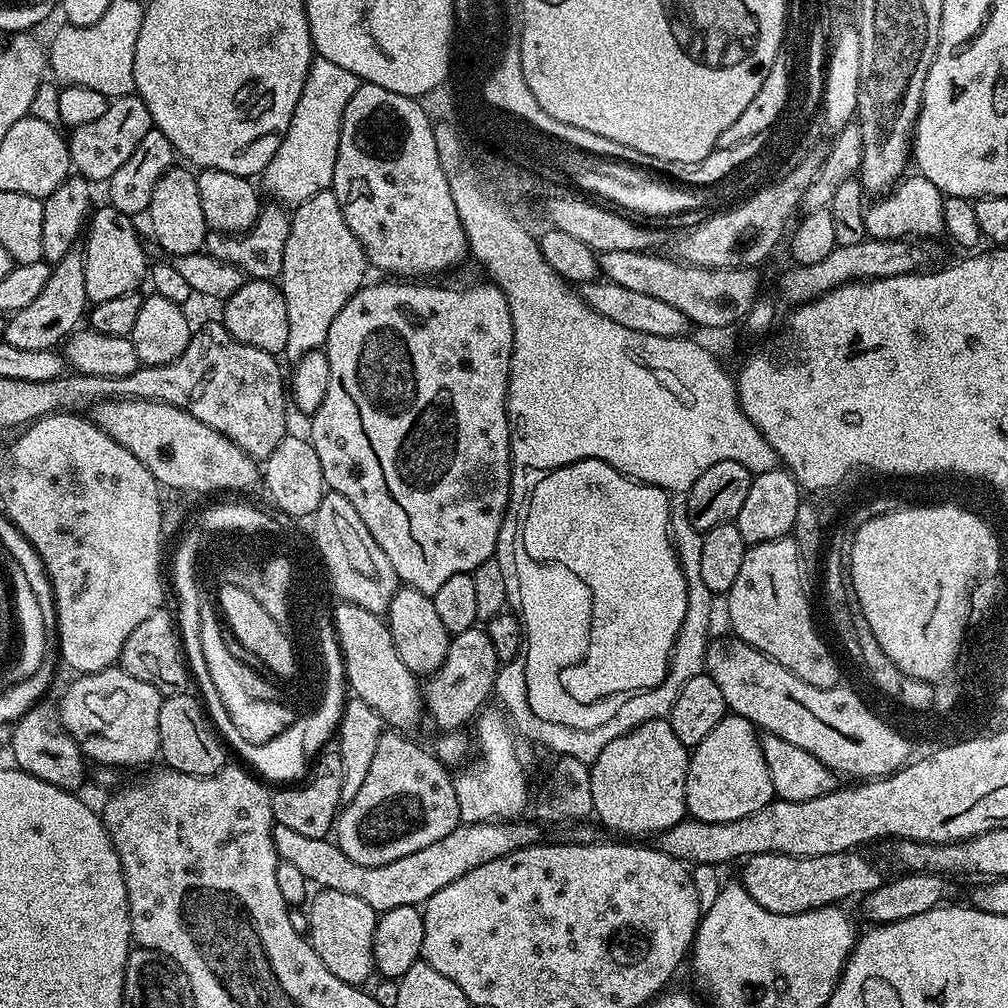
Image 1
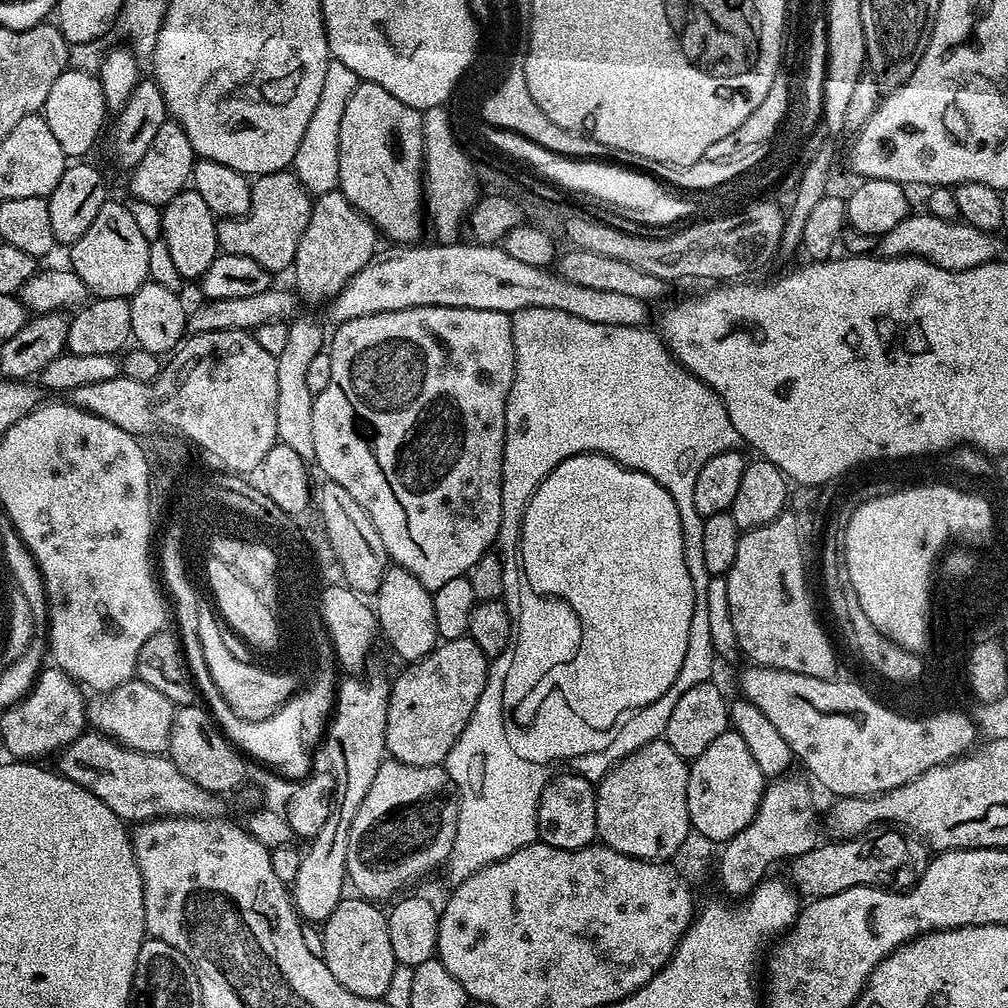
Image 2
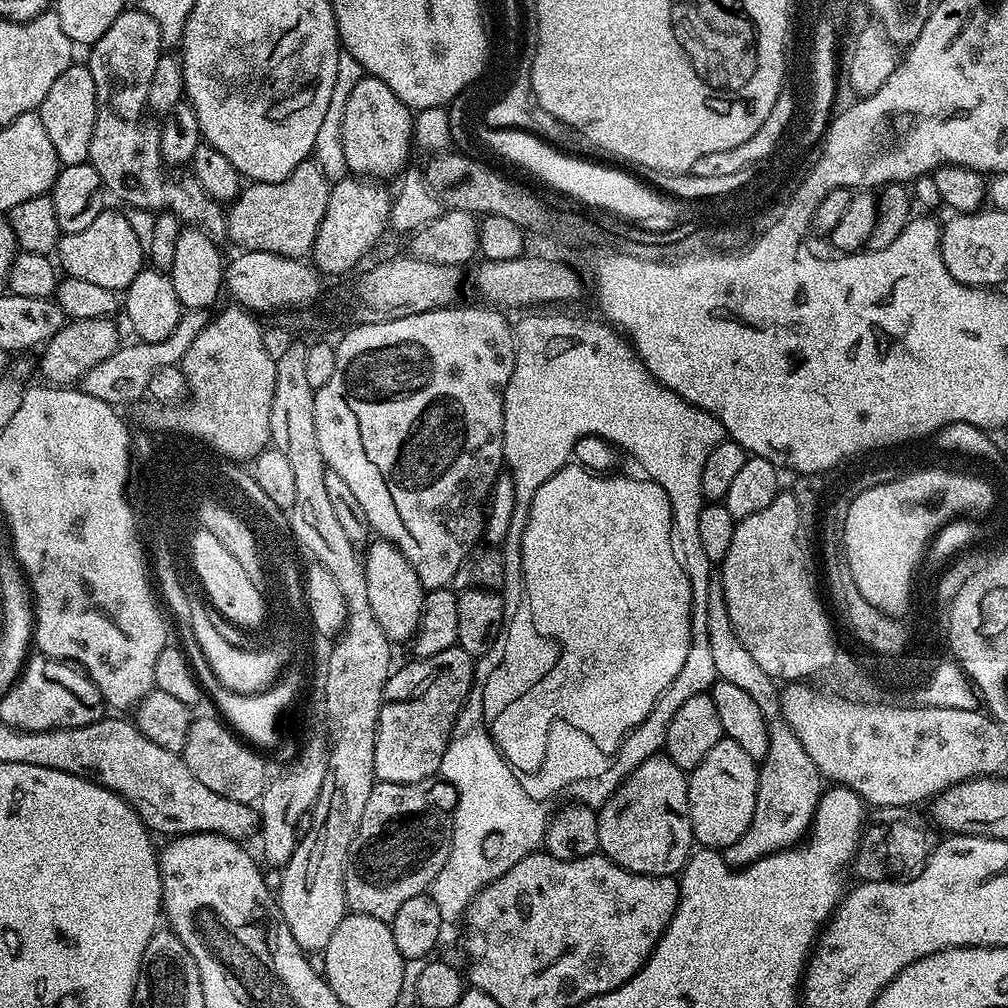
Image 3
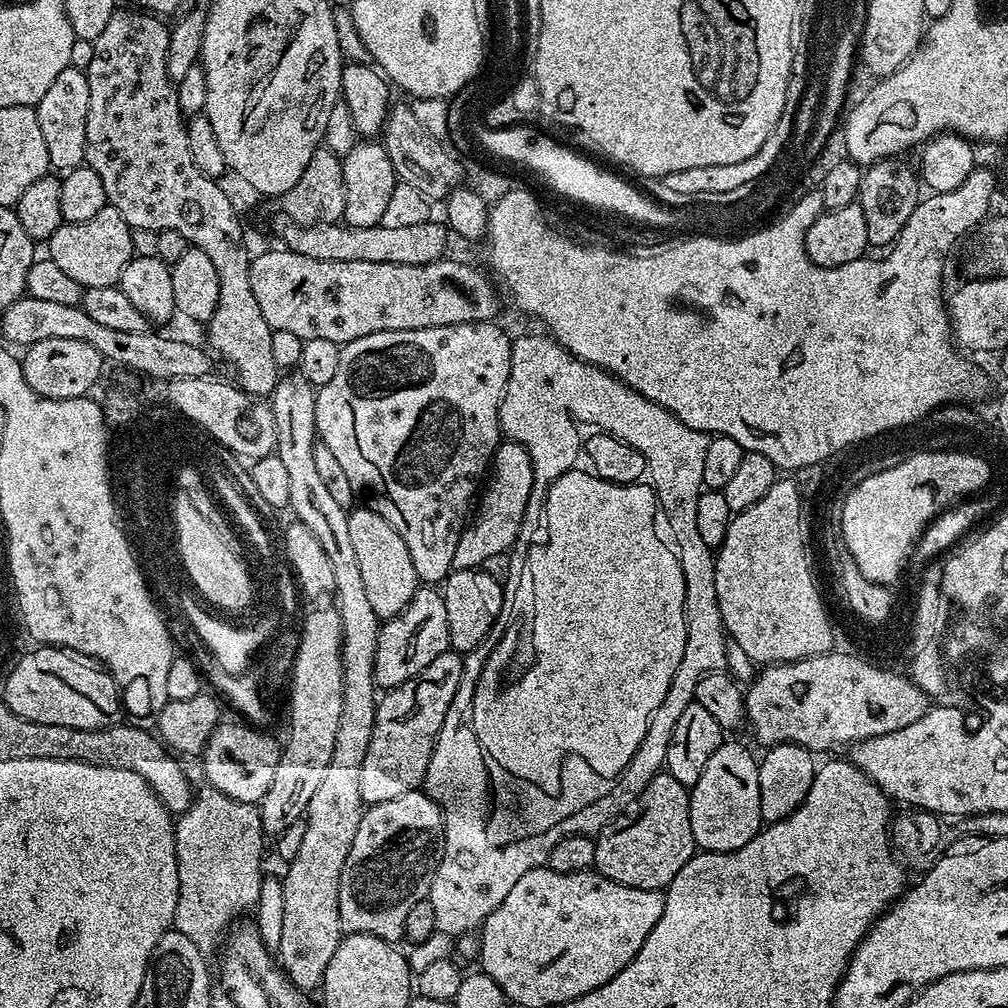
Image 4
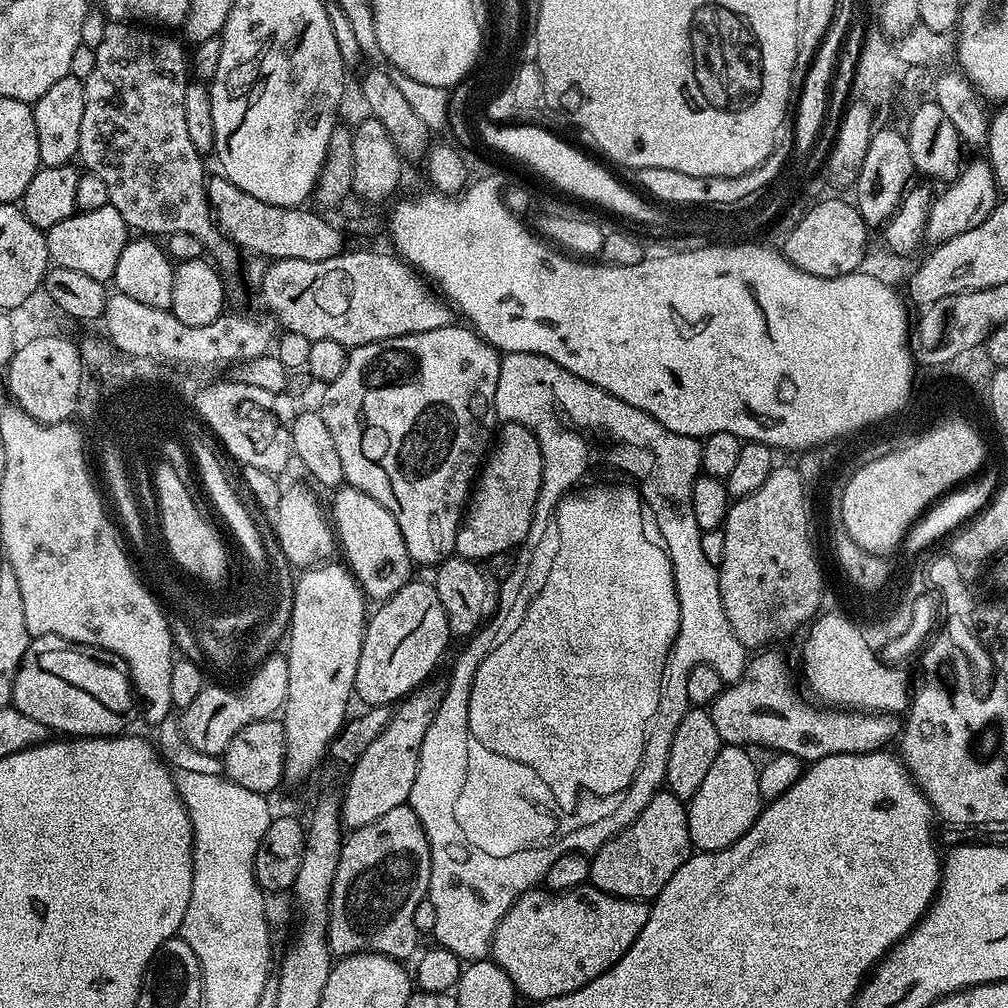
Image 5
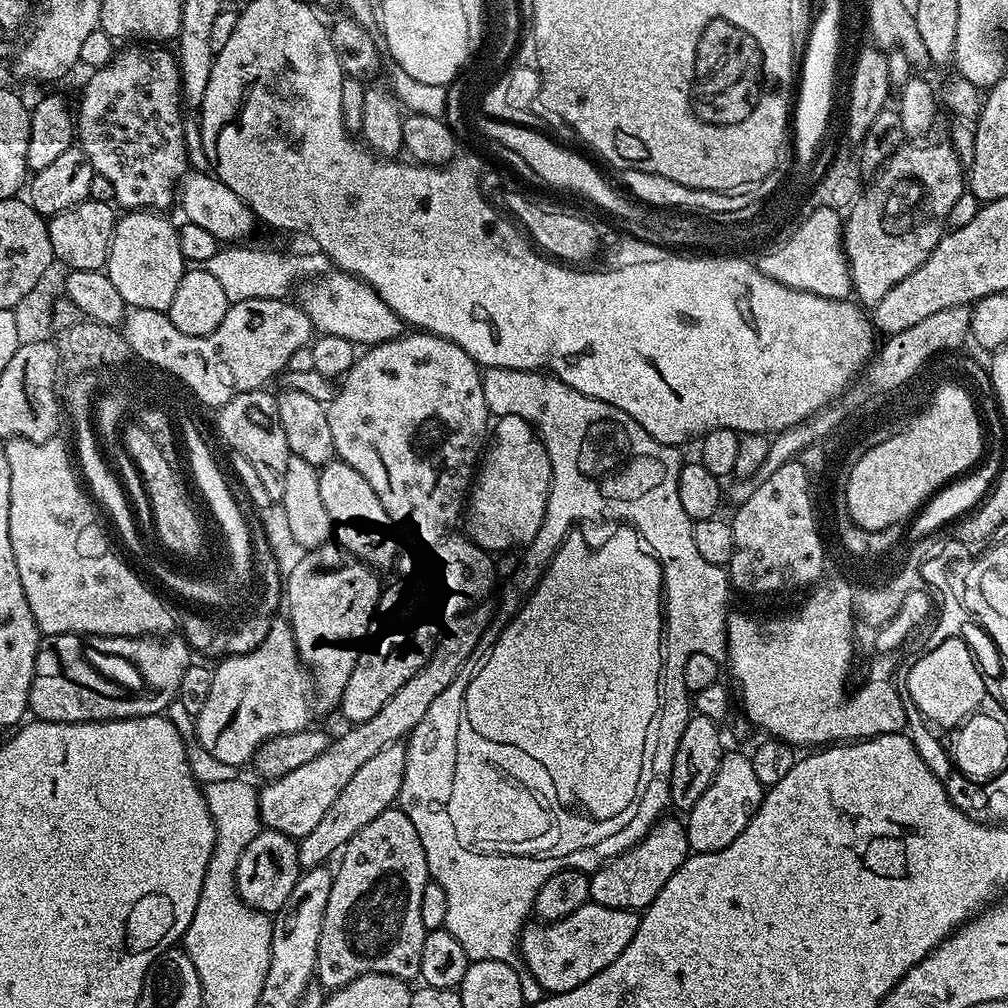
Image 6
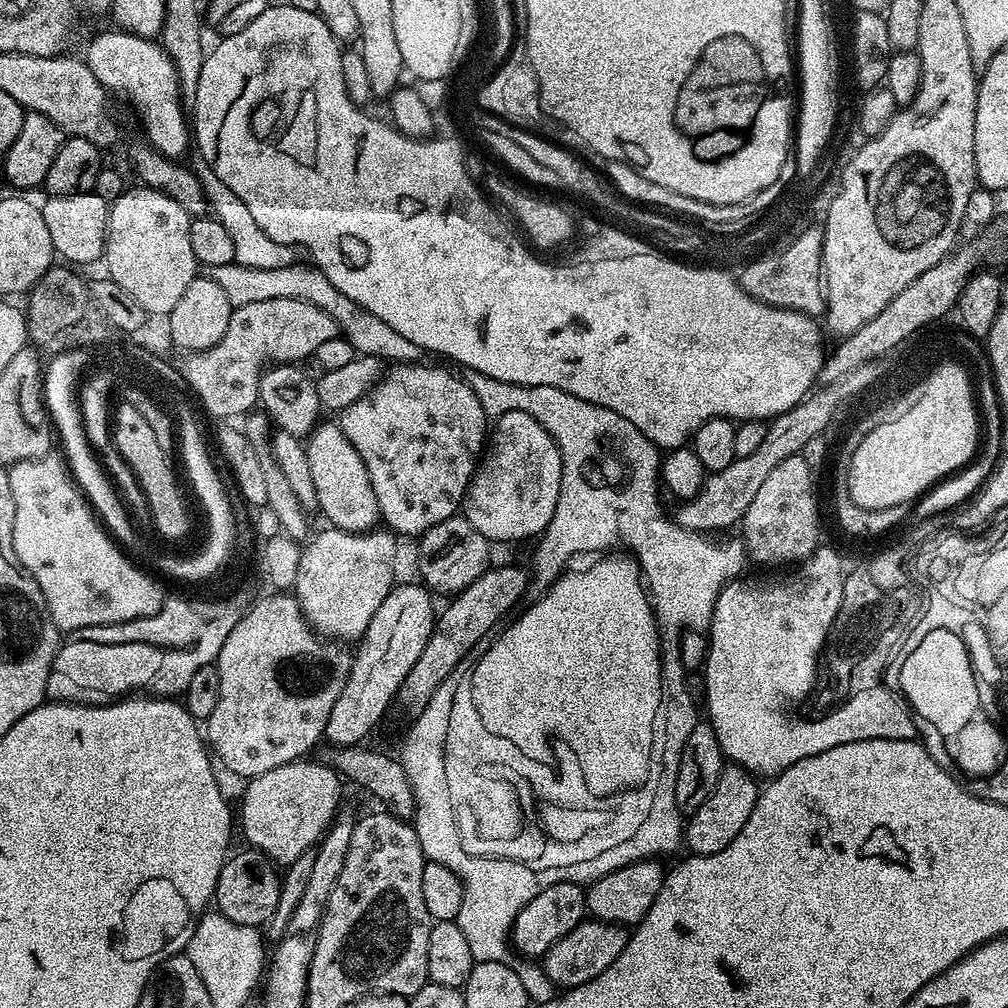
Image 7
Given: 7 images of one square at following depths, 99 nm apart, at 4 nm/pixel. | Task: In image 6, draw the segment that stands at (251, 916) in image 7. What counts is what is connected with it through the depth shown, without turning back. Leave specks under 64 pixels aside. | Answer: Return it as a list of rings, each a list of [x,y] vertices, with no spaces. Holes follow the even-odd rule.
[[[264,828],[242,850],[242,858],[238,858],[236,892],[254,910],[274,914],[290,898],[290,890],[294,890],[301,875],[297,841],[273,828]]]

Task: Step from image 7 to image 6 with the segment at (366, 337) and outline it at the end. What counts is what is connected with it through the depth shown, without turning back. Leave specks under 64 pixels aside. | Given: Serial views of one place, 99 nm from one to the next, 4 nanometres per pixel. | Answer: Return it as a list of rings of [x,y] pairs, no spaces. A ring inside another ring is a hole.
[[[248,246],[221,247],[218,254],[214,254],[203,264],[206,272],[221,283],[229,303],[249,301],[250,298],[283,299],[297,284],[318,276],[328,275],[334,266],[332,259],[319,250],[312,250],[310,254],[294,252],[284,254],[274,250],[244,247]]]

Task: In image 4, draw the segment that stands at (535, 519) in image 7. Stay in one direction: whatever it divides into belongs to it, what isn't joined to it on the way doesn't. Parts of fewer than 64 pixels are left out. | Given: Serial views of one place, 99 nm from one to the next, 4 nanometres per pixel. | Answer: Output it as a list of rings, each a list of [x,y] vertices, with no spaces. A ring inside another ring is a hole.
[[[505,439],[497,444],[474,515],[467,521],[464,533],[458,538],[458,547],[454,549],[453,569],[480,568],[493,554],[511,553],[518,530],[522,530],[522,518],[533,486],[534,466],[530,462],[530,454],[526,454],[523,446],[513,440]]]

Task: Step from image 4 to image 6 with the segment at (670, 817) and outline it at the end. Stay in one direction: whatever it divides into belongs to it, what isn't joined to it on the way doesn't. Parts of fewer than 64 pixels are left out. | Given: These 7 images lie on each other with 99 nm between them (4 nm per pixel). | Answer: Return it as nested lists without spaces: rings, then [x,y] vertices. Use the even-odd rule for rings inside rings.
[[[668,819],[657,820],[656,825],[633,848],[617,856],[607,857],[598,869],[589,875],[591,903],[611,908],[643,910],[654,902],[654,898],[658,898],[662,886],[666,886],[666,882],[670,882],[670,874],[674,874],[674,870],[678,870],[678,866],[682,866],[682,862],[687,860],[690,855],[687,827],[681,821],[679,824],[676,820]]]

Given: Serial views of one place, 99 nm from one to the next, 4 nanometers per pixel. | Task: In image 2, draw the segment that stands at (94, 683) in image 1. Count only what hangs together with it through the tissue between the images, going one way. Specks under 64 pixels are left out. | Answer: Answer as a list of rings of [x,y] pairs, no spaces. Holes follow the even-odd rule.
[[[133,678],[114,690],[93,695],[87,705],[88,724],[95,731],[139,752],[167,753],[170,726],[174,722],[177,705],[170,698],[166,698],[166,694],[154,690],[154,686]]]

